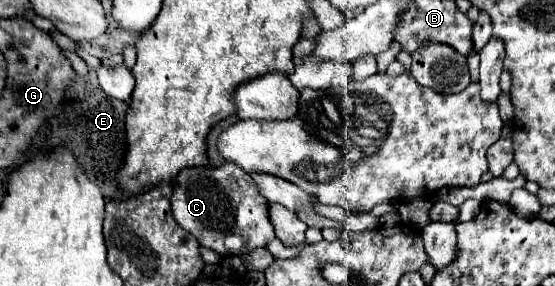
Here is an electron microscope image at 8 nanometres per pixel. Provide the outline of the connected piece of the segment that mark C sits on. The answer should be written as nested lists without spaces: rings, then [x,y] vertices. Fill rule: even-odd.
[[[226,162],[222,166],[184,168],[176,176],[170,202],[176,222],[204,248],[222,256],[240,256],[276,238],[268,216],[268,200],[260,196],[252,176],[238,164]]]

